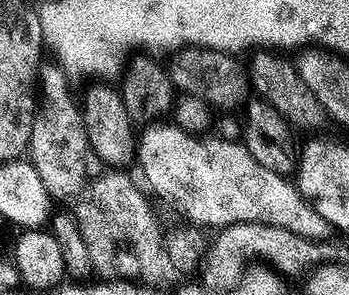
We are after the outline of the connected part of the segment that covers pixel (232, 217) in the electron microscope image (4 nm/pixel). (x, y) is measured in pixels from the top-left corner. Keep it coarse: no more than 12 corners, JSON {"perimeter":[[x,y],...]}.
{"perimeter":[[149,123],[152,196],[202,227],[331,227],[241,141]]}

